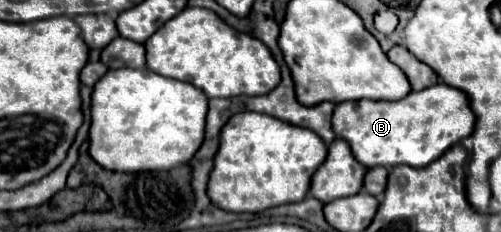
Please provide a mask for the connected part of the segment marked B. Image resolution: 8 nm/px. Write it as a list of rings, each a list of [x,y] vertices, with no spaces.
[[[438,82],[420,92],[410,92],[396,102],[356,100],[336,106],[332,128],[338,138],[344,138],[356,160],[368,168],[372,166],[398,166],[408,164],[414,168],[426,166],[442,156],[450,146],[468,138],[474,132],[476,116],[470,108],[468,96],[444,82]]]

